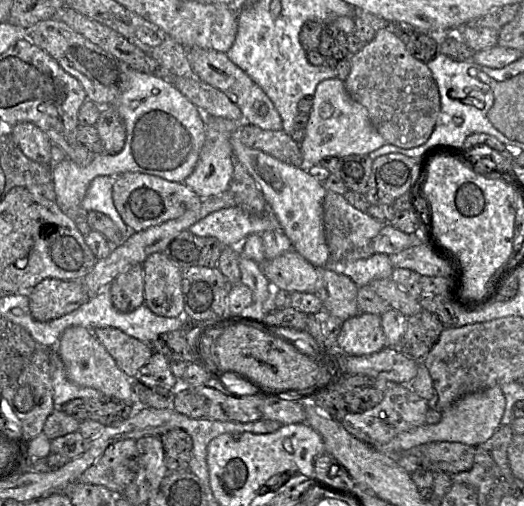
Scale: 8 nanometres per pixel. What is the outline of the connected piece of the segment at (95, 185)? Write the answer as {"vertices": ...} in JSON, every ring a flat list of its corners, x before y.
{"vertices":[[108,176,95,177,81,203,81,211,97,211,108,216,118,227,123,237,129,236,131,231,121,219,112,199,113,178]]}

